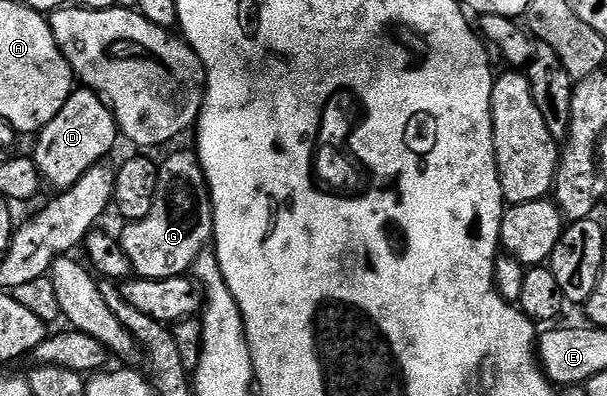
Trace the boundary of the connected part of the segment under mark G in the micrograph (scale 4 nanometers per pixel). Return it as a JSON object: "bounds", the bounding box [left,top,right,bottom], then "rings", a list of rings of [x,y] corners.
{"bounds":[119,149,213,275],"rings":[[[192,149],[189,150],[177,150],[165,163],[162,161],[158,165],[159,184],[155,188],[155,204],[151,204],[151,212],[147,212],[143,220],[128,223],[124,227],[126,230],[119,234],[121,247],[123,252],[127,252],[127,260],[131,260],[134,275],[188,275],[193,261],[210,245],[213,237],[213,197],[209,195],[209,184],[205,180],[200,157]]]}

